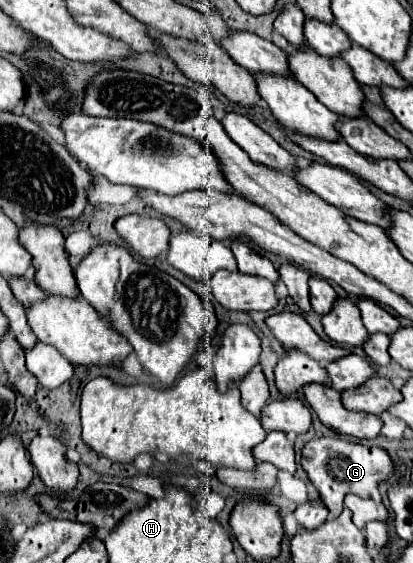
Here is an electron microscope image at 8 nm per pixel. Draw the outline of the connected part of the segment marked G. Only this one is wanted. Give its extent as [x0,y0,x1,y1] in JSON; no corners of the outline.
[300,437,392,515]

